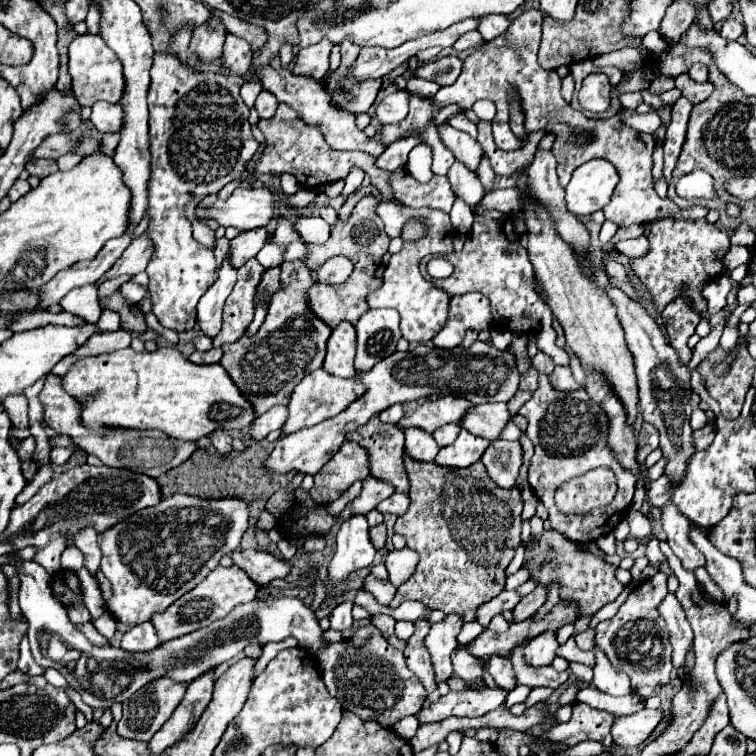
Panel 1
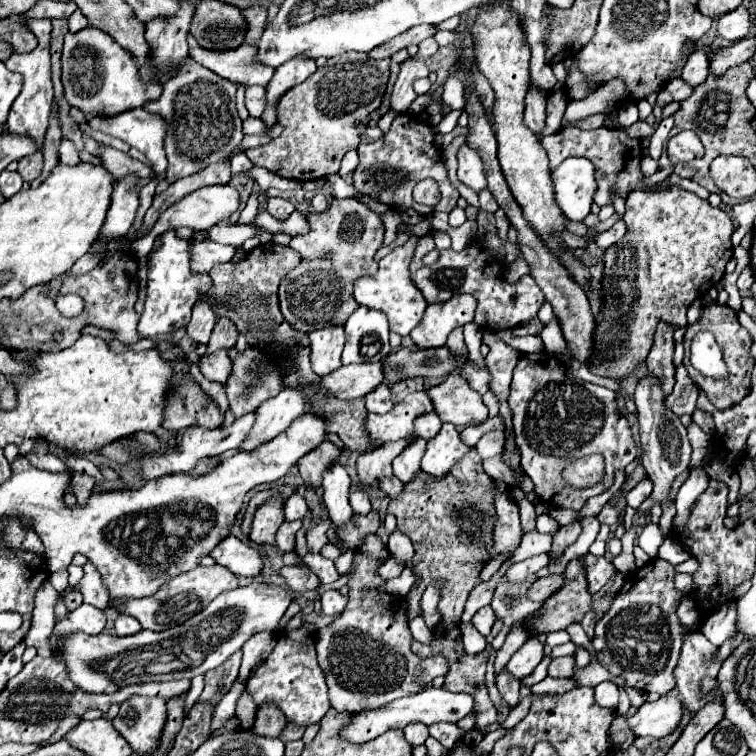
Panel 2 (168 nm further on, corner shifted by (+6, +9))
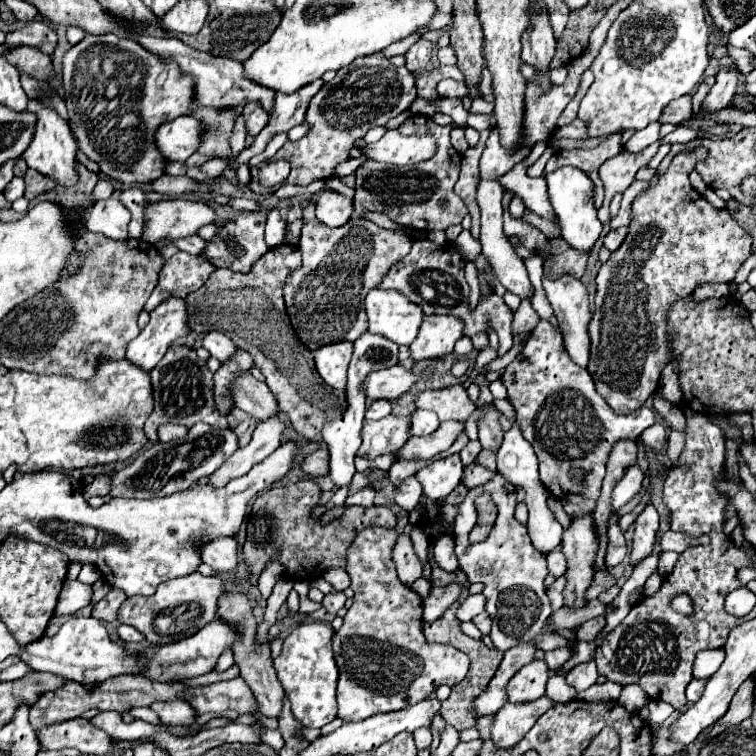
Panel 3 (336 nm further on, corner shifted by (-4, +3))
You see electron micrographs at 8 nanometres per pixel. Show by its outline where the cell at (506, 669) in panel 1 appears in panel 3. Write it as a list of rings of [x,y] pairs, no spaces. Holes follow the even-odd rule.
[[[546,696],[532,702],[506,702],[494,720],[492,740],[498,748],[514,746],[554,702]]]

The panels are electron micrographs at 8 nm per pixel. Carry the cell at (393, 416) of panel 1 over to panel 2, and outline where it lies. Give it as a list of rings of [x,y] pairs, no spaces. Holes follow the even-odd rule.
[[[382,384],[374,392],[370,392],[364,400],[366,400],[366,410],[376,412],[376,414],[386,414],[394,406],[390,400],[390,390],[386,384]]]

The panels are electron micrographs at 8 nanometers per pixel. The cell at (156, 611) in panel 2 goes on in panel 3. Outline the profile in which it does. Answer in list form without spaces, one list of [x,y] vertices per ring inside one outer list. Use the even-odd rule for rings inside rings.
[[[200,572],[182,576],[158,586],[152,596],[132,596],[126,598],[118,610],[118,620],[122,624],[140,630],[150,644],[168,644],[196,634],[206,626],[218,612],[218,598],[226,594],[224,580],[218,576],[202,576]]]

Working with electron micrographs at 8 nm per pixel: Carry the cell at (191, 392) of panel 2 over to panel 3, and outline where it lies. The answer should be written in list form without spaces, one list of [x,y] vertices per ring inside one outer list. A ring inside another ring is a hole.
[[[172,346],[150,374],[152,374],[152,386],[154,386],[154,412],[150,414],[144,426],[150,442],[158,440],[158,426],[166,422],[182,424],[186,428],[192,428],[196,422],[206,422],[220,430],[230,428],[226,416],[216,408],[216,402],[214,402],[212,372],[208,370],[206,362],[196,356],[192,348]]]

